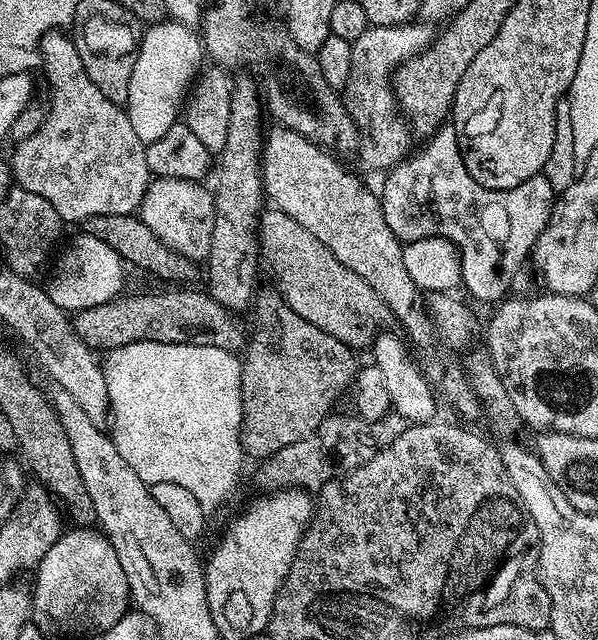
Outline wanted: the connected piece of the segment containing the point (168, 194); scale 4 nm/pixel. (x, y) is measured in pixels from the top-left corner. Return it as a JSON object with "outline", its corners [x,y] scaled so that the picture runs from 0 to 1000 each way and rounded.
{"outline":[[[256,280],[231,327],[234,342],[284,391],[329,409],[346,408],[361,339],[360,305],[341,291],[326,281]]]}

